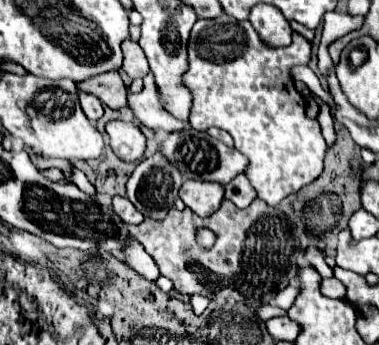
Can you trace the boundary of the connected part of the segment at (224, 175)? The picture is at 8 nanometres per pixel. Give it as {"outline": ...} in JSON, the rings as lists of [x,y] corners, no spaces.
{"outline":[[[193,128],[171,132],[161,144],[161,152],[165,158],[169,158],[171,164],[179,168],[185,180],[193,178],[193,180],[209,180],[209,182],[227,184],[237,174],[245,172],[245,166],[247,166],[247,158],[241,152],[237,152],[235,148],[227,148],[221,140],[215,140],[207,132],[199,132]]]}

